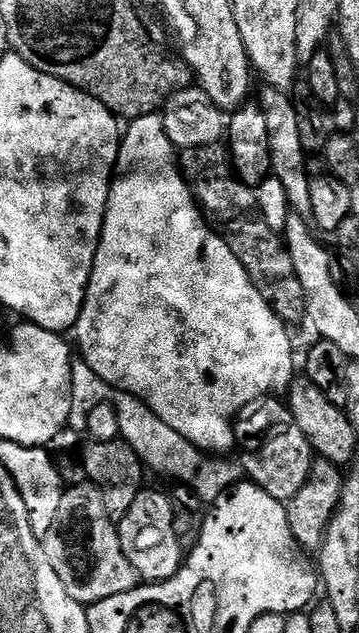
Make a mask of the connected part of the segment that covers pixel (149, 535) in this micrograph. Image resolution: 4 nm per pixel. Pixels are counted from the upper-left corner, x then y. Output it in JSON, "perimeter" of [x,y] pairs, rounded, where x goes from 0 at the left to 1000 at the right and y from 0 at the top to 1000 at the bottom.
{"perimeter":[[[396,771],[376,784],[376,796],[354,803],[354,815],[326,831],[326,844],[337,848],[337,864],[365,885],[384,915],[407,921],[462,919],[471,913],[493,908],[510,893],[510,858],[496,850],[482,821],[487,804],[482,793],[460,780],[437,774]]]}

